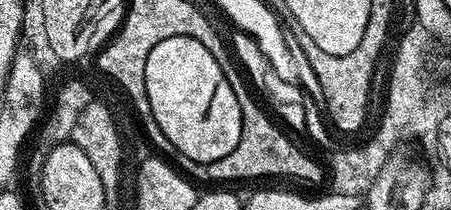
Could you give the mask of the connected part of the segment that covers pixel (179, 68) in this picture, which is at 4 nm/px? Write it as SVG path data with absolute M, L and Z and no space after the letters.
M169 40L169 44L161 44L153 56L147 56L149 68L149 95L152 98L153 112L157 112L157 120L161 120L161 128L169 132L173 144L177 148L185 148L189 156L197 156L197 160L210 160L216 165L225 152L235 150L239 142L241 130L241 114L236 94L231 90L231 82L227 82L225 70L221 69L215 58L201 48L201 44L193 44L193 40Z

